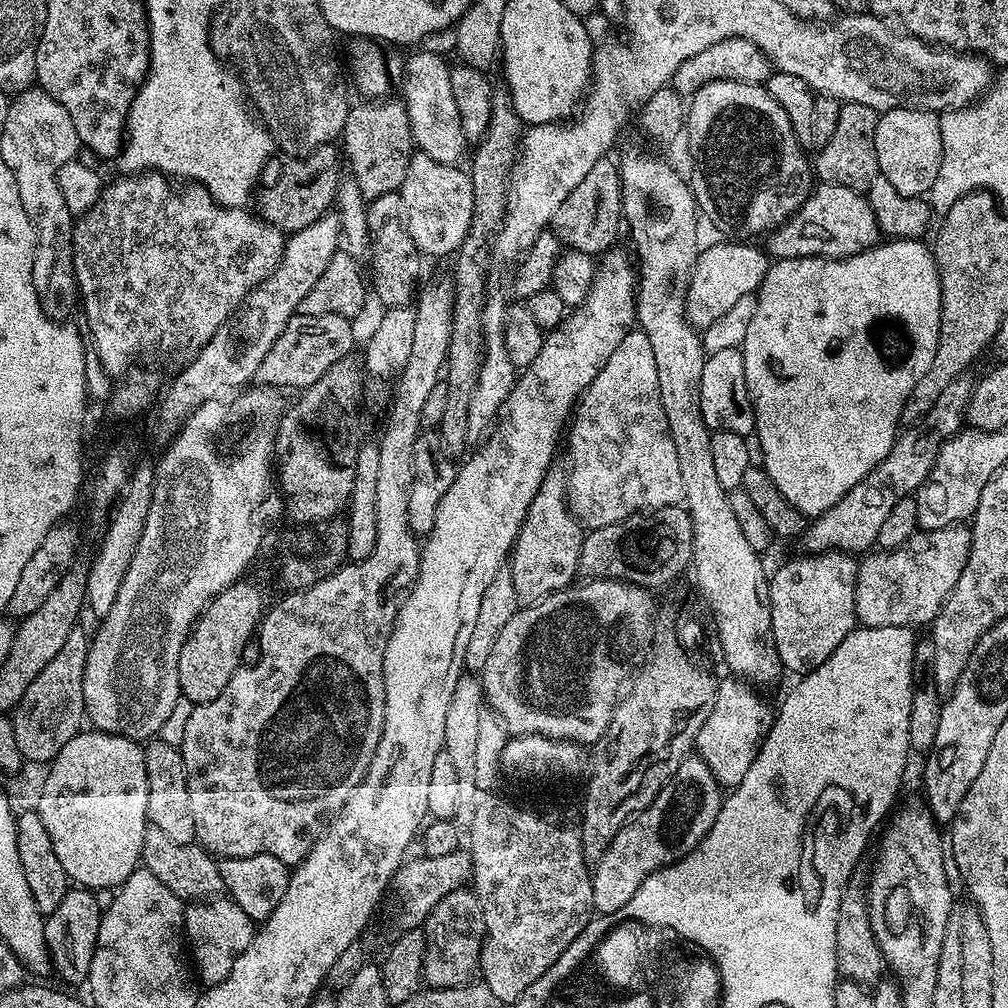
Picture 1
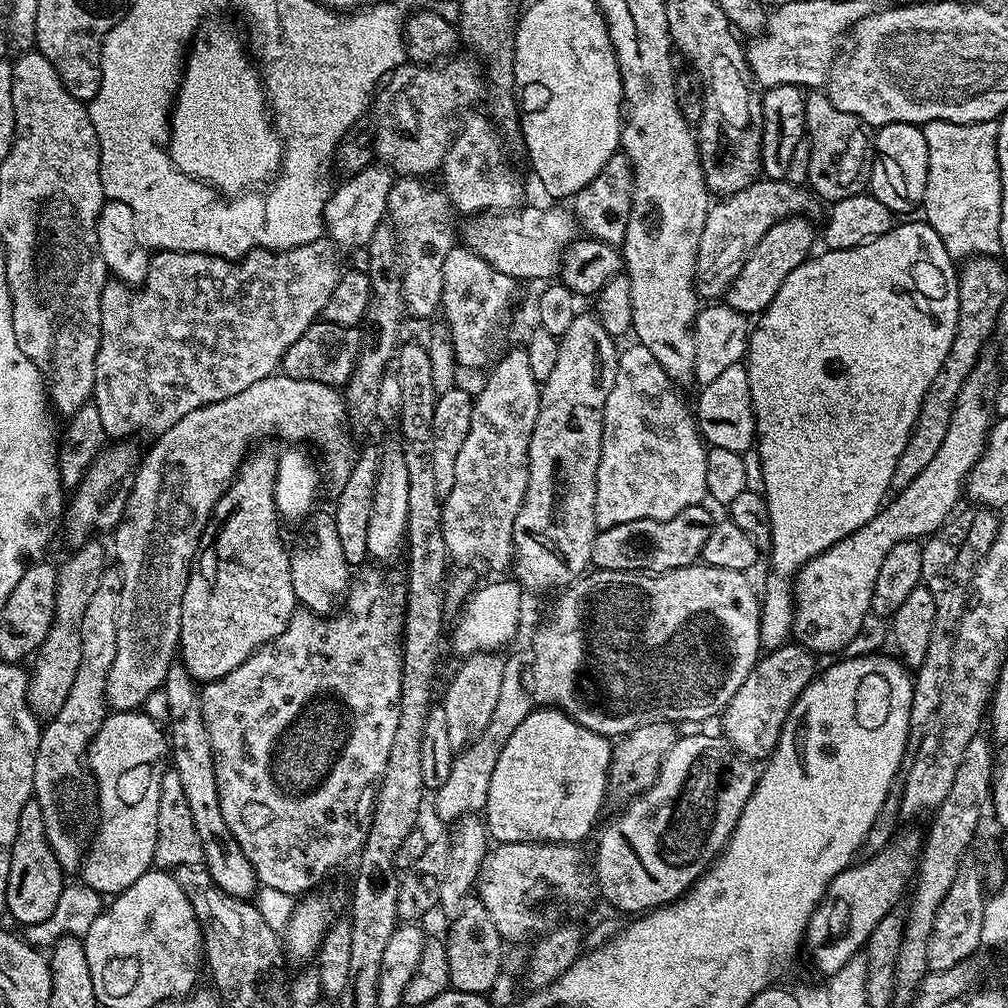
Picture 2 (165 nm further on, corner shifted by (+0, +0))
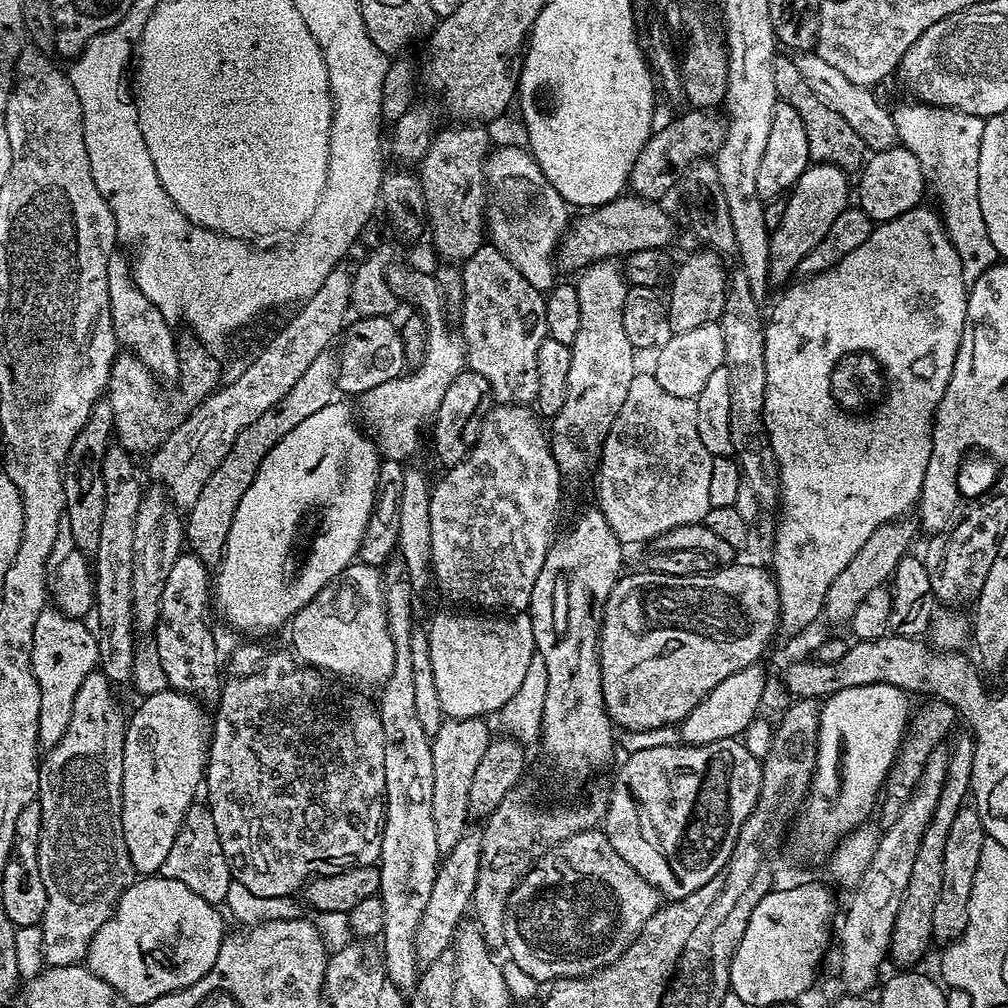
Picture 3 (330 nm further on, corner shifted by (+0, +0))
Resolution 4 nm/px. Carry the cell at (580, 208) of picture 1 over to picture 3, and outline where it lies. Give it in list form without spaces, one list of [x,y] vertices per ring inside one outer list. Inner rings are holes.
[[[688,110],[685,116],[678,117],[673,124],[668,124],[665,128],[657,127],[646,146],[642,146],[642,154],[638,154],[630,170],[628,188],[642,200],[663,201],[663,196],[675,184],[677,187],[682,166],[693,163],[705,154],[715,154],[722,146],[726,124],[716,115],[712,110]]]

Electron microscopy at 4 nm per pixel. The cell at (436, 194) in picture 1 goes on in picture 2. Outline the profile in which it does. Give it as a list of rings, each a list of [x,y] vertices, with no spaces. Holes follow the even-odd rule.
[[[567,207],[564,208],[527,208],[505,212],[503,214],[472,214],[464,224],[463,247],[470,248],[502,274],[513,276],[518,282],[524,280],[540,280],[548,282],[560,271],[560,261],[564,259],[564,251],[578,236],[578,225],[575,216]]]

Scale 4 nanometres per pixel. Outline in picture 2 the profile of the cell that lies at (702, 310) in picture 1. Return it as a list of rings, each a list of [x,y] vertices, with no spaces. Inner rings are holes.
[[[803,215],[786,218],[773,226],[758,242],[758,246],[754,246],[752,255],[745,260],[742,270],[728,287],[726,304],[729,309],[745,314],[759,314],[770,306],[770,302],[774,302],[774,294],[778,294],[782,282],[786,282],[790,270],[798,270],[798,266],[802,266],[802,262],[807,260],[813,251],[812,243],[815,240],[817,243],[817,229],[815,232],[808,220],[811,219]]]

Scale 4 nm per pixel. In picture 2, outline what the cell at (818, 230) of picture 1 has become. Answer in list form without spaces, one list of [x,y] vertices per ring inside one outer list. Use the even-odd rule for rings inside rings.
[[[757,178],[750,186],[738,190],[733,196],[717,199],[709,207],[706,214],[706,226],[702,226],[702,242],[698,242],[697,297],[704,299],[705,296],[704,300],[708,302],[723,297],[762,237],[786,218],[812,214],[808,212],[814,211],[816,204],[818,205],[817,197],[807,187],[792,185],[785,179],[767,178]]]

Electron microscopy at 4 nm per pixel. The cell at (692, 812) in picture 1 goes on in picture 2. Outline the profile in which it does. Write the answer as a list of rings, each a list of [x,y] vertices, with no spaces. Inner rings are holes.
[[[681,735],[666,754],[655,782],[635,797],[617,820],[605,826],[596,850],[596,864],[594,860],[599,895],[605,896],[620,912],[636,912],[632,914],[663,908],[680,899],[711,868],[712,861],[732,837],[758,779],[757,769],[752,768],[753,761],[741,756],[723,735]]]

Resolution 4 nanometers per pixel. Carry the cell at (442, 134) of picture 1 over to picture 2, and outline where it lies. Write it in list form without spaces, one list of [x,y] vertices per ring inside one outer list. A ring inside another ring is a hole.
[[[476,110],[463,113],[462,127],[452,137],[442,165],[442,187],[457,213],[503,214],[521,207],[524,184],[519,174],[512,172],[512,164],[500,139],[501,133],[487,115],[479,116]]]

